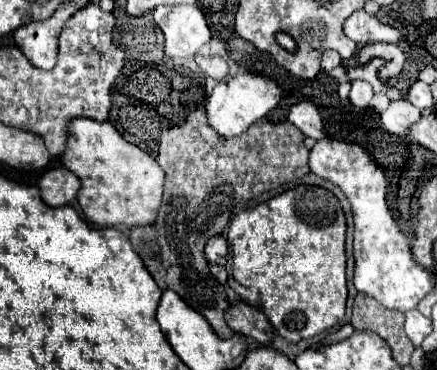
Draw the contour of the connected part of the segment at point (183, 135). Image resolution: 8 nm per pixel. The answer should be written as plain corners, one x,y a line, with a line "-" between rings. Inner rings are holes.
198,107
194,113
188,113
188,117
182,125
176,125
176,127
164,131
160,137
158,165
166,173
162,205
158,209
158,219
154,225
130,229
130,243
132,243
132,249
138,253
138,257
144,261
146,269
150,271
150,275
154,277
158,287
176,291
192,309
196,309
198,313
202,313
208,319
212,329
222,339
230,337
234,331
224,321
224,309
228,305
224,285
212,277
212,273
208,269
208,261
204,257
204,245
212,235
224,231
224,227
230,223
234,209
240,201
252,199
264,191
276,189
284,183
290,183
290,181
296,181
296,179
308,175
310,173
308,153
310,151
304,145
302,131
288,121
270,123
266,119
258,119
258,123
254,123
254,127
250,127
250,131
246,131
246,135
238,135
238,139
222,139
204,121
204,107

